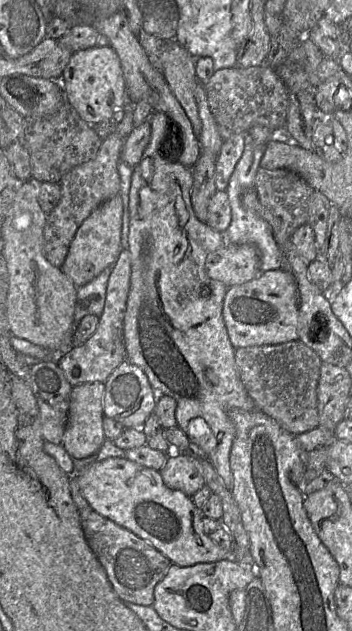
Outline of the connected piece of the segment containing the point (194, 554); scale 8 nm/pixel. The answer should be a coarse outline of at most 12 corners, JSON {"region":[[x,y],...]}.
{"region":[[127,458],[76,476],[92,510],[174,565],[238,560],[191,497]]}

